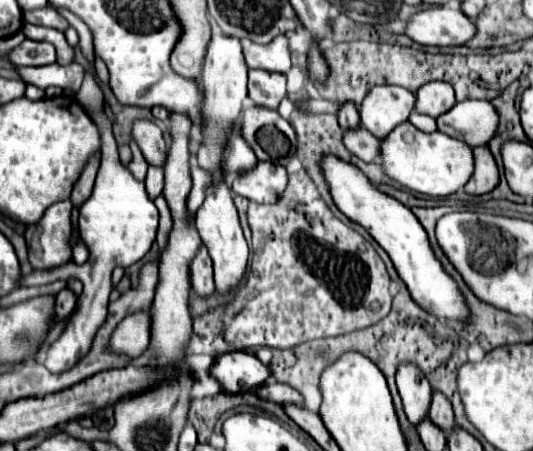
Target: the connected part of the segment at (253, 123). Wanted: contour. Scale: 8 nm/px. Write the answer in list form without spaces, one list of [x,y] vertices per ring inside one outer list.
[[[263,106],[247,108],[245,114],[243,114],[243,134],[245,134],[245,140],[253,146],[259,160],[271,160],[271,156],[257,142],[257,132],[263,130],[265,126],[275,126],[287,138],[293,134],[293,128],[289,126],[287,120],[283,120],[277,114],[277,110],[269,110],[269,108],[263,108]]]

